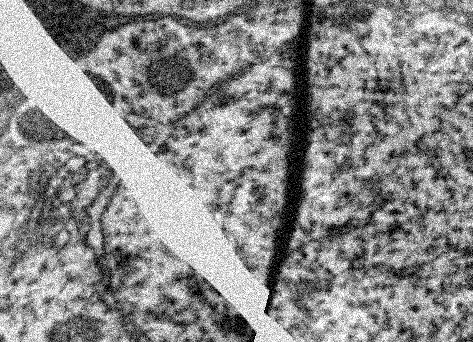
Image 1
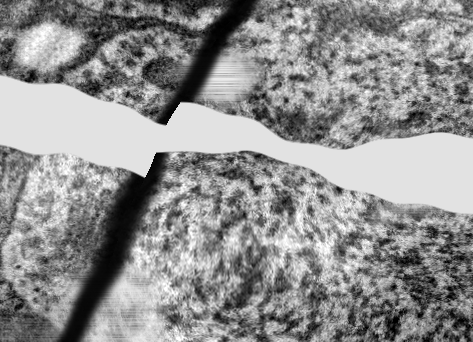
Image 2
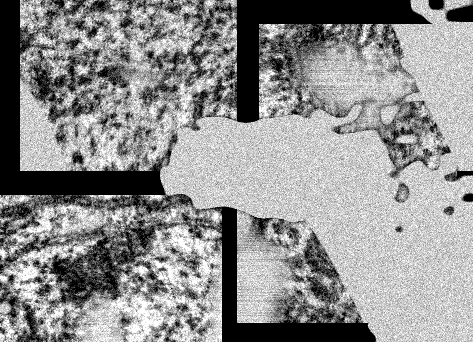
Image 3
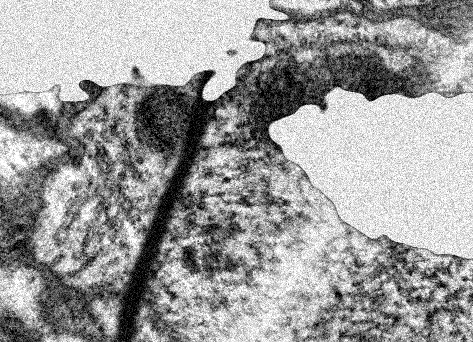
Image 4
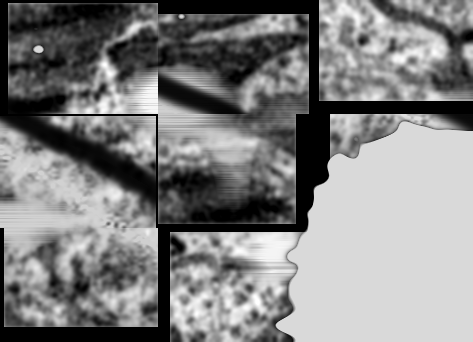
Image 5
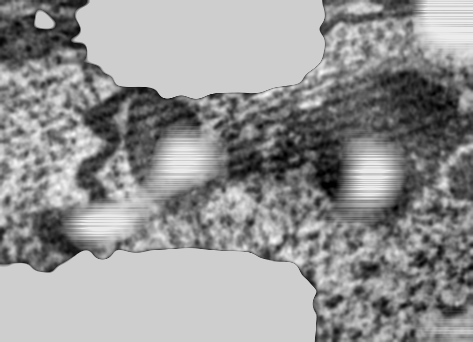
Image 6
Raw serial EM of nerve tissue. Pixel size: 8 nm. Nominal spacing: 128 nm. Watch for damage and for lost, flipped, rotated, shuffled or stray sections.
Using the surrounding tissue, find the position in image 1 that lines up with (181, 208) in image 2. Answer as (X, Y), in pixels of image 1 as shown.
(250, 207)

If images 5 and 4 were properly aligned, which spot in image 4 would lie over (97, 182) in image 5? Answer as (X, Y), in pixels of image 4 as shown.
(417, 317)

